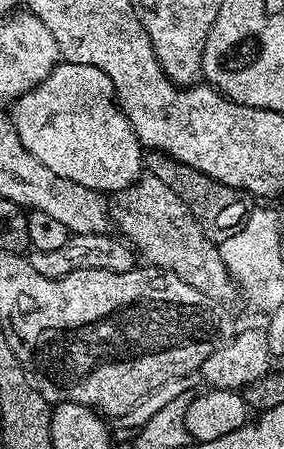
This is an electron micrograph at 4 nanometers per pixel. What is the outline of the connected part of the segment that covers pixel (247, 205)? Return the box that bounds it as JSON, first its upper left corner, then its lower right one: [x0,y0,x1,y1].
[144,151,256,242]

